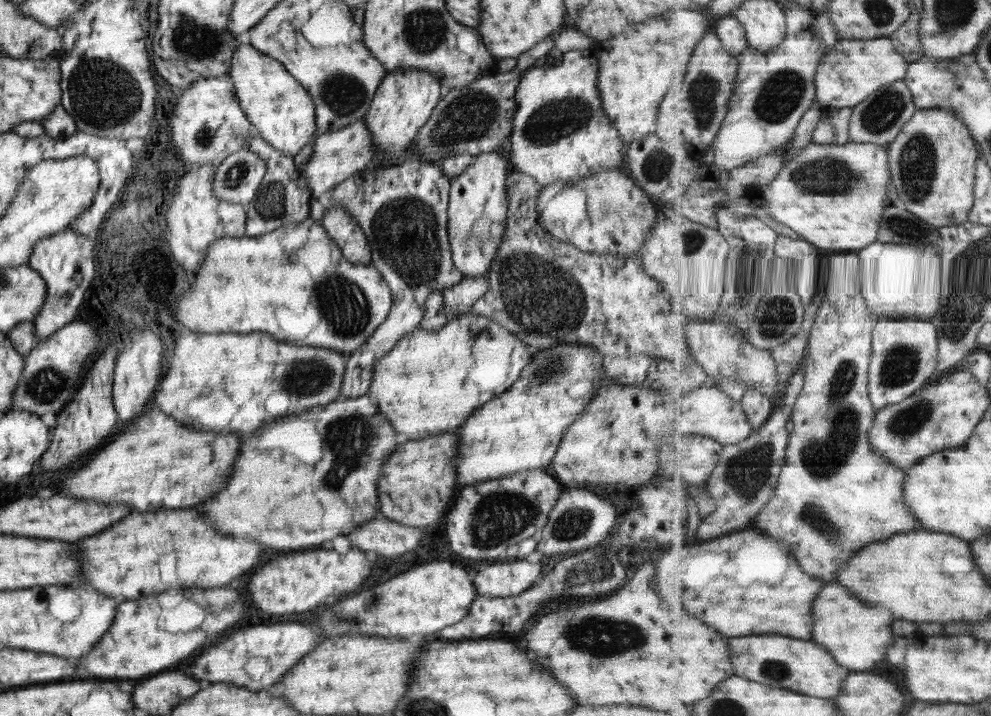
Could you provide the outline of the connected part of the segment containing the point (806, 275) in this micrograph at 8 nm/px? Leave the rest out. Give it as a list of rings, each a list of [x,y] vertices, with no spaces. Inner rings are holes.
[[[780,235],[777,241],[779,257],[791,258],[796,261],[795,283],[797,292],[802,296],[805,305],[813,302],[813,296],[818,293],[819,268],[821,268],[821,250],[810,240],[791,238]]]

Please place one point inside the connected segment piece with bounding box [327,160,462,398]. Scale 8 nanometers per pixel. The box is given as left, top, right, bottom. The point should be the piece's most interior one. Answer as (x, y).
(401, 209)

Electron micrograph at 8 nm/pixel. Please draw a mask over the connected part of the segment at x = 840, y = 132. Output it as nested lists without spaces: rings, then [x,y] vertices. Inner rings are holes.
[[[853,107],[828,108],[822,122],[814,130],[814,141],[819,144],[849,144],[852,141],[850,124]]]

